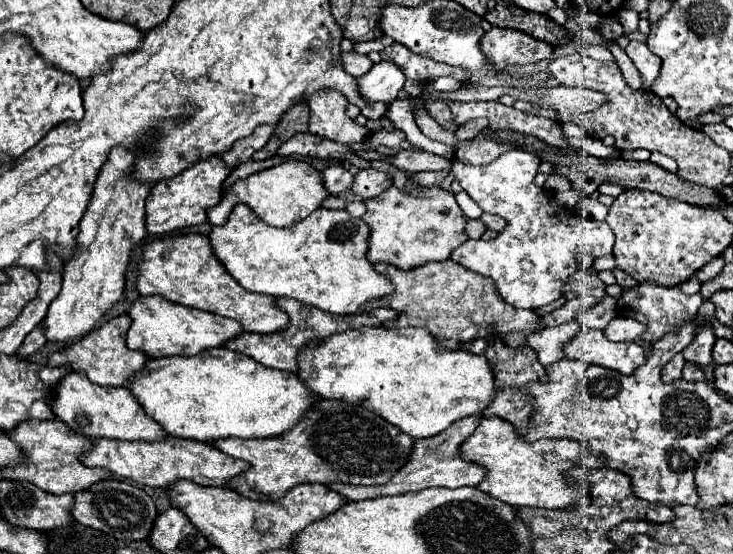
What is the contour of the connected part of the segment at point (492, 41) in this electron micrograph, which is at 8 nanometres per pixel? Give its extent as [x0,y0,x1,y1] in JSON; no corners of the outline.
[480,28,554,70]

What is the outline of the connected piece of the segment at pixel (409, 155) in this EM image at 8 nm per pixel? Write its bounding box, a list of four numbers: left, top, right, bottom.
[380,150,450,172]

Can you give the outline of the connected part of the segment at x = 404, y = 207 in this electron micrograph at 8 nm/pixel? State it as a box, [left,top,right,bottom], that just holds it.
[362,186,468,270]

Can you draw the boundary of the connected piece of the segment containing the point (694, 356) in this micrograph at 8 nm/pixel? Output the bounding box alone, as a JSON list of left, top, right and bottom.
[682,326,716,366]

